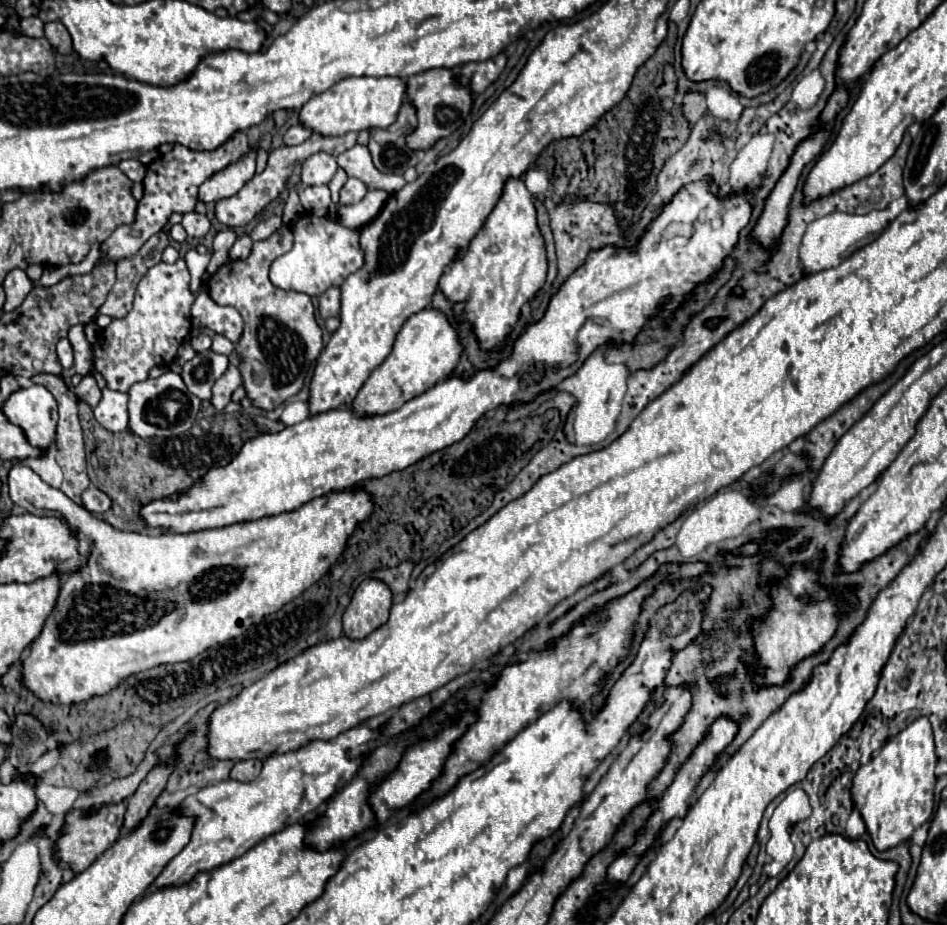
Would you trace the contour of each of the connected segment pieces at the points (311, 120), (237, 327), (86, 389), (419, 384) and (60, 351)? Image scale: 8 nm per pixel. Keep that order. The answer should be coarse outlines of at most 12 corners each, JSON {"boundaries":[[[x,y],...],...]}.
{"boundaries":[[[349,77],[313,95],[299,123],[317,135],[385,129],[399,77]],[[203,285],[191,306],[198,329],[237,343],[243,319],[235,307],[221,307]],[[91,375],[75,387],[75,395],[89,407],[101,401],[101,389]],[[427,307],[397,333],[391,355],[351,403],[395,411],[447,379],[461,343]],[[67,339],[57,343],[57,357],[63,369],[73,365],[73,349]]]}

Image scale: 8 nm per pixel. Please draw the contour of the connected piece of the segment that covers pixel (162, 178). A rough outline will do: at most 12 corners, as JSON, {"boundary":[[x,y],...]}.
{"boundary":[[243,131],[213,151],[185,145],[147,165],[133,225],[101,243],[99,263],[133,257],[197,189],[249,151]]}

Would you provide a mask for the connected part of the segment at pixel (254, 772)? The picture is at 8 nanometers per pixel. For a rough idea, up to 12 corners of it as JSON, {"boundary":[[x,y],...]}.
{"boundary":[[237,761],[229,777],[235,781],[253,781],[259,775],[261,761]]}

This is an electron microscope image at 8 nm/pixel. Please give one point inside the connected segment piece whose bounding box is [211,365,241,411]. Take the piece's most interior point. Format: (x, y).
(231, 379)

